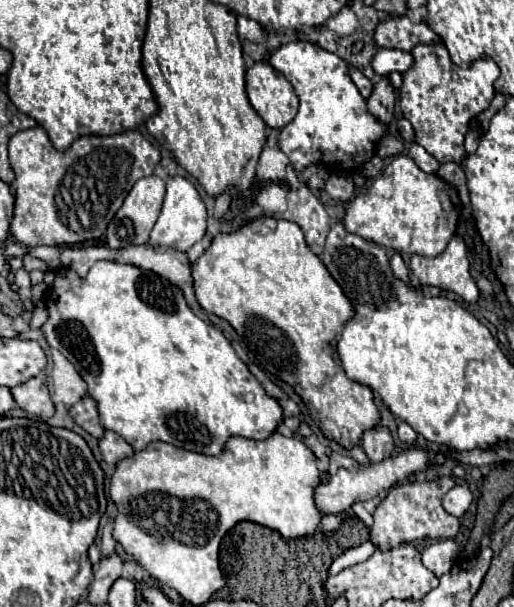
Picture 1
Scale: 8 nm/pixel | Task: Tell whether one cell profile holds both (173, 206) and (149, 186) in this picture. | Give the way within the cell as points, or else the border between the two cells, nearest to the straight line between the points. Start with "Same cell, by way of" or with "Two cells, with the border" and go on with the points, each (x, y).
Two cells, with the border (148, 243), (151, 230), (155, 227), (162, 210), (166, 194), (166, 182)

